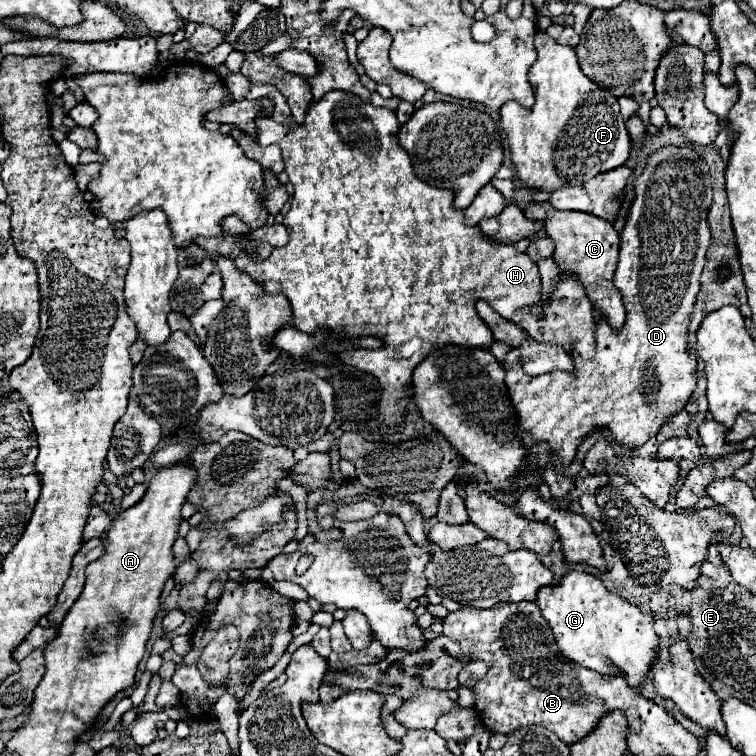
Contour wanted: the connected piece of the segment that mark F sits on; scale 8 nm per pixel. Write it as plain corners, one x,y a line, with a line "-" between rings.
539,30
535,34
535,50
537,60
529,70
529,82
535,94
533,108
523,108
516,101
501,106
501,126
507,132
511,160
519,180
527,188
553,192
619,168
629,158
629,134
617,98
581,72
571,46
557,44
547,32

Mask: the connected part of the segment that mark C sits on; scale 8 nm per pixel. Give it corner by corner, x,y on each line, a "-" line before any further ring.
531,202
525,208
525,216
531,220
545,222
547,236
555,240
553,260
559,264
559,268
571,268
581,278
589,300
607,318
611,328
619,330
625,322
625,304
621,292
613,286
613,272
617,268
617,254
619,254
619,234
613,228
613,224
585,212
557,210
551,206
551,202
539,202
539,204

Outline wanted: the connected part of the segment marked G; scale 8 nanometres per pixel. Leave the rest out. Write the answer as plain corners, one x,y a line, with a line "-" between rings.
571,570
559,584
539,588
535,602
551,626
557,646
565,658
599,674
625,674
633,688
647,680
645,674
655,658
657,646
653,616
649,612
641,612
619,594
607,590
601,578

